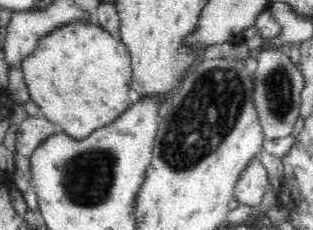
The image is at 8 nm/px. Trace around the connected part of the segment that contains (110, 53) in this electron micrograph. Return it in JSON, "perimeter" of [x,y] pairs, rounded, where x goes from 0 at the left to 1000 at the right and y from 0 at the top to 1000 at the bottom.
{"perimeter":[[[297,83],[281,96],[230,96],[166,130],[153,157],[128,165],[112,226],[96,248],[77,252],[64,291],[96,426],[121,457],[128,500],[185,539],[192,565],[217,591],[243,609],[268,609],[300,565],[364,530],[422,452],[415,257],[412,217],[399,191],[358,161]]]}

